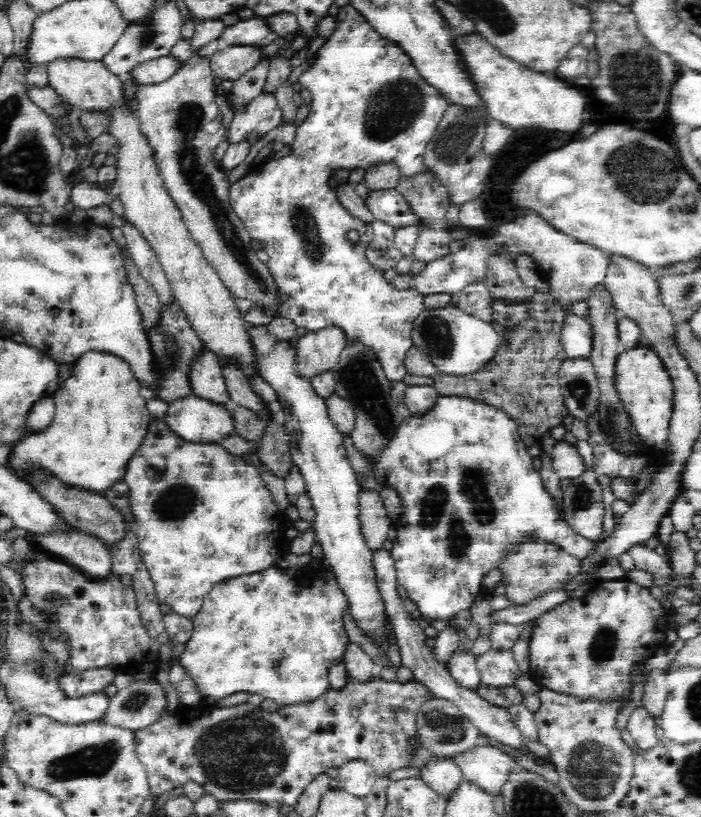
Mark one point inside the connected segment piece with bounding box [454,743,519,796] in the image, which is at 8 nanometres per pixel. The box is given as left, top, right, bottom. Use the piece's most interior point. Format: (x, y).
(488, 766)

